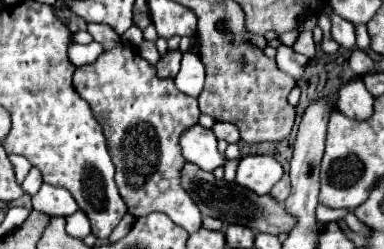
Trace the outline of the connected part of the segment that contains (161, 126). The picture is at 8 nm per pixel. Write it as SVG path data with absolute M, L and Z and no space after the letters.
M118 45L110 51L104 51L94 63L78 67L74 71L74 87L78 95L82 95L84 101L88 101L94 117L104 129L108 151L112 155L112 163L116 165L116 185L122 199L128 205L128 213L138 219L152 211L160 211L166 213L176 225L184 227L188 233L198 231L202 227L202 215L196 203L190 199L190 195L184 189L180 189L180 167L186 163L186 159L180 155L178 145L178 137L188 127L198 123L198 101L178 91L172 79L158 79L156 69L150 63L146 63L138 55L138 49L132 45Z

